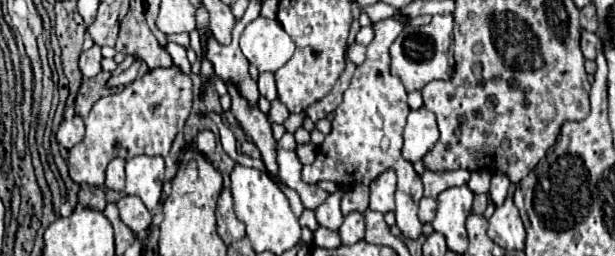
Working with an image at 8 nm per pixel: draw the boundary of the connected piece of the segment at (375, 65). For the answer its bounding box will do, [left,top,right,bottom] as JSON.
[302,19,422,239]

